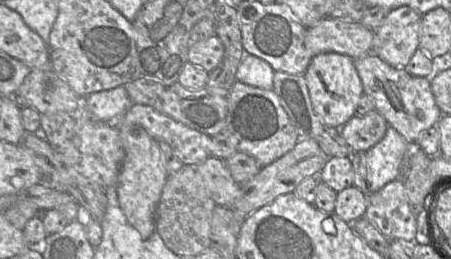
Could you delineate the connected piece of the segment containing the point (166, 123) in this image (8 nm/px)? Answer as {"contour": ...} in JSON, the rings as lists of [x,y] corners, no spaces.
{"contour":[[[132,104],[122,117],[143,127],[157,142],[167,142],[183,165],[198,166],[211,156],[211,136],[191,129],[151,106]]]}

